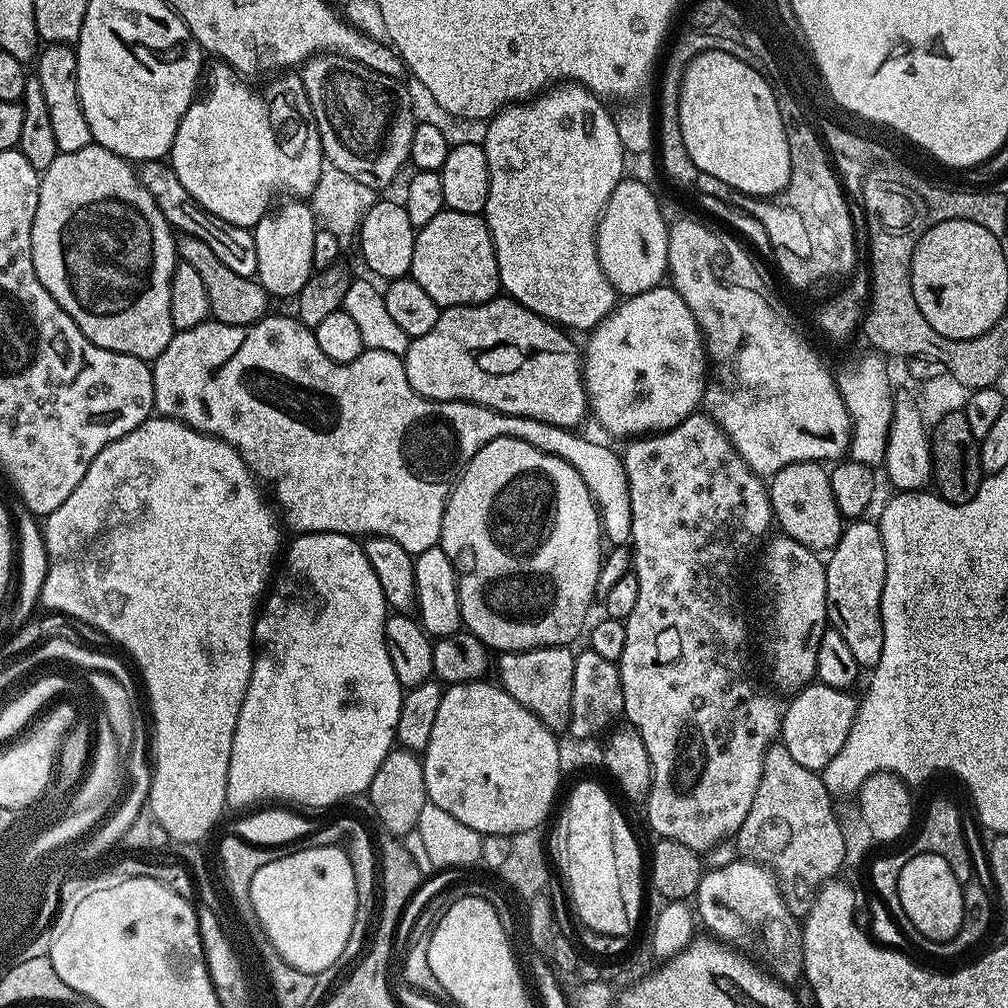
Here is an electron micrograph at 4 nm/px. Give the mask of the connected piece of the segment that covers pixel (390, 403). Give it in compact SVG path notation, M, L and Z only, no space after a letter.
M265 314L261 320L256 320L253 324L247 324L246 326L230 326L229 324L220 324L214 319L209 319L207 322L194 326L190 330L185 332L176 332L173 335L170 346L166 346L166 350L162 350L162 354L157 360L152 364L152 381L154 382L154 408L161 417L167 418L169 420L178 420L180 423L186 425L188 428L193 428L196 432L205 432L208 436L216 436L219 440L225 440L230 447L235 448L238 455L244 459L244 465L248 467L248 471L252 473L253 477L257 481L265 480L266 483L272 487L272 492L276 495L276 500L280 503L279 515L282 517L284 515L284 520L293 528L293 533L303 534L305 532L337 532L338 534L346 534L347 536L355 536L357 538L371 538L373 536L385 536L390 538L394 542L398 542L398 546L402 546L402 550L411 552L413 554L419 554L430 550L431 548L437 547L440 542L440 531L442 530L442 514L444 513L444 507L448 501L448 495L451 494L453 486L456 484L456 479L463 472L464 467L470 462L470 458L474 458L474 454L478 454L478 450L482 446L486 446L486 442L494 442L494 438L499 436L513 436L519 440L525 440L534 445L538 450L543 452L549 452L554 454L558 458L562 458L570 466L574 466L574 470L578 470L578 474L586 482L586 486L592 491L593 499L596 501L598 511L600 513L600 519L602 523L603 533L606 535L606 540L609 545L612 546L624 546L631 541L632 538L632 510L630 508L630 482L628 481L628 475L626 474L626 466L622 459L621 453L619 451L615 452L612 448L607 448L604 444L595 444L592 440L587 440L584 436L579 436L579 431L569 430L567 428L559 428L554 426L550 422L542 422L541 420L535 420L529 416L515 416L514 414L502 414L501 412L495 412L490 410L486 406L481 404L465 404L462 400L431 400L426 398L422 394L418 394L410 386L410 382L406 378L406 370L404 369L404 362L401 357L395 356L394 354L386 354L386 350L370 350L369 348L364 349L364 353L358 358L354 358L354 362L349 364L339 364L334 362L330 358L326 358L326 354L322 354L322 346L318 346L318 338L316 337L315 331L309 325L303 324L299 318L295 315L292 316L272 316L272 314Z

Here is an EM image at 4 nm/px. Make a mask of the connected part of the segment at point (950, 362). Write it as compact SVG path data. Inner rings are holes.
M876 252L876 256L866 254L866 264L870 269L870 287L866 311L862 317L862 332L864 330L865 338L872 343L869 345L889 357L933 356L938 358L944 363L945 369L969 390L993 387L999 372L1006 365L1004 348L1002 345L996 344L995 335L978 336L973 340L951 340L938 334L938 330L934 330L934 326L930 326L930 322L926 322L926 318L922 318L922 314L916 310L910 286L910 268L902 268L900 260L890 258L890 254L886 254L886 256L884 254L886 252Z

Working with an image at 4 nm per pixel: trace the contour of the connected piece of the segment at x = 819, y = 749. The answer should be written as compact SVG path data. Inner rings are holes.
M813 682L800 689L782 712L782 742L794 758L794 762L806 766L812 772L820 772L842 750L846 734L856 717L857 697L843 688L831 688L819 682Z

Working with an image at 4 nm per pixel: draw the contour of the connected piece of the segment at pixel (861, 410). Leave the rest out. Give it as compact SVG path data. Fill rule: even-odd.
M868 350L857 360L846 361L844 369L835 373L835 378L852 419L851 459L862 462L867 468L879 469L884 462L894 411L894 388L888 380L888 360L879 351Z

